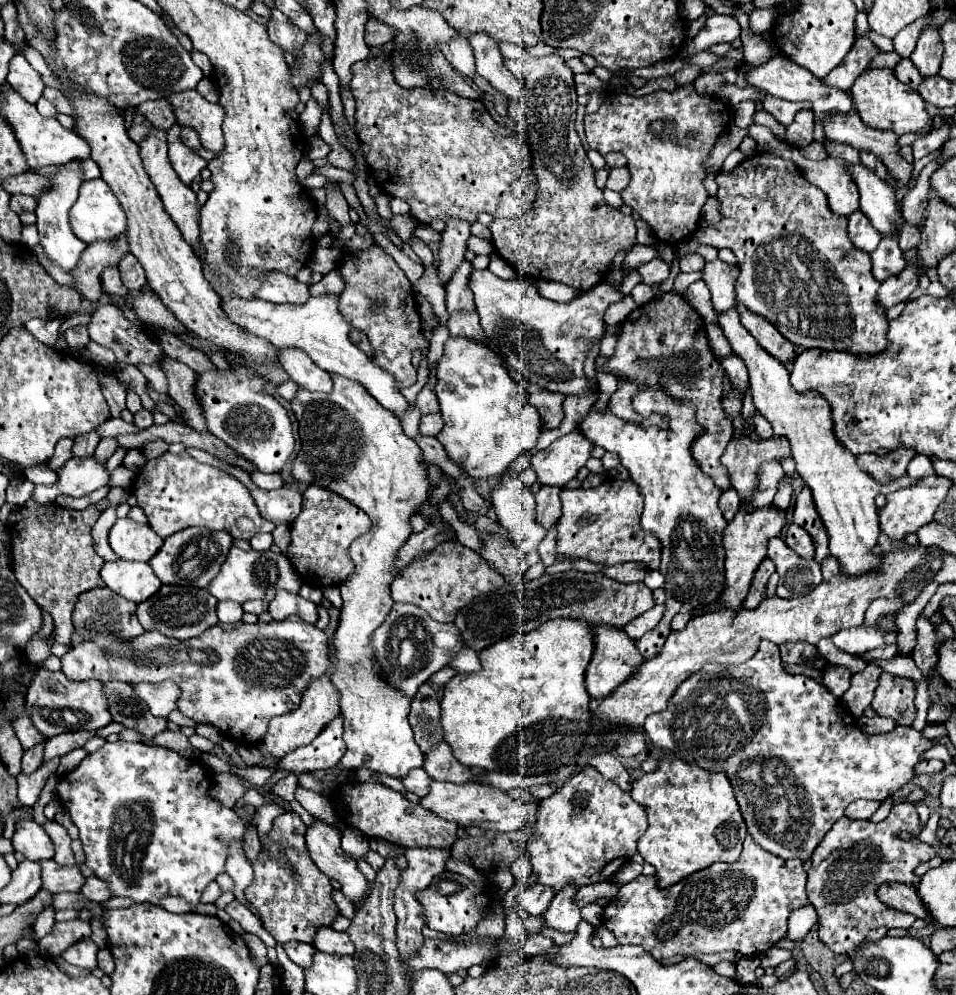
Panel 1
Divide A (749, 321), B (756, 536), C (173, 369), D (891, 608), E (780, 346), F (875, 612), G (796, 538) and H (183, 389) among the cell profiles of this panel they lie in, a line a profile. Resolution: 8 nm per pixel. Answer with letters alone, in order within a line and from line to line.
A E
B
C H
D F
G

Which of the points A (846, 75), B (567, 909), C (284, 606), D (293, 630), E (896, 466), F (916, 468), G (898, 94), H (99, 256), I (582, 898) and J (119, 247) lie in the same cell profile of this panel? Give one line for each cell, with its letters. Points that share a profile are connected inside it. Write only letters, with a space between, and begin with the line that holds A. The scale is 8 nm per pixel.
A
B
C
D
E
F
G
H J
I

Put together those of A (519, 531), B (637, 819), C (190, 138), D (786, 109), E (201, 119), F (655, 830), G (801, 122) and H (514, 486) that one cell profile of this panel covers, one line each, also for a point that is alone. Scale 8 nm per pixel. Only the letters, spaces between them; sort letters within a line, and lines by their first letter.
A H
B
C
D
E
F
G

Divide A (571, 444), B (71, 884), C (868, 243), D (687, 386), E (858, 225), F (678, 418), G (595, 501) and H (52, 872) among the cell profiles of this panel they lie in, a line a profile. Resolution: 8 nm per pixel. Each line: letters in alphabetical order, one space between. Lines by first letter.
A
B H
C E
D
F
G

